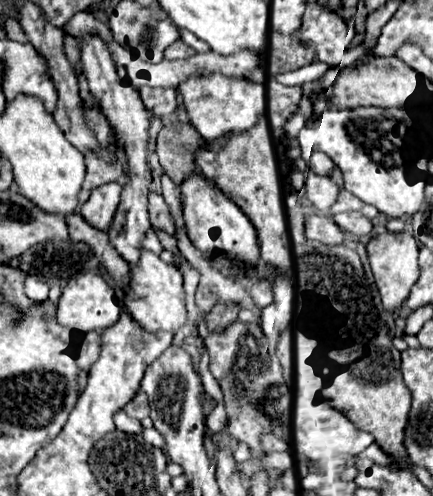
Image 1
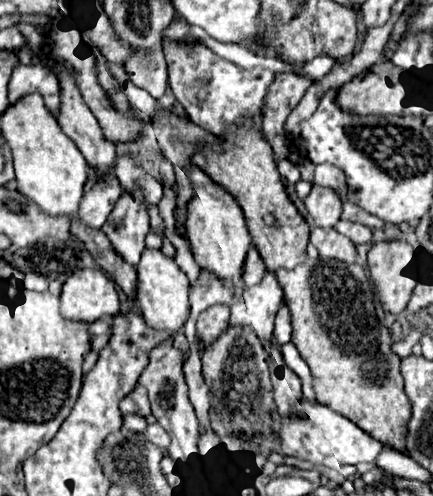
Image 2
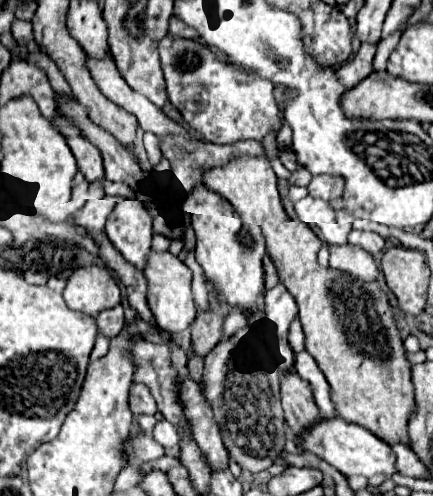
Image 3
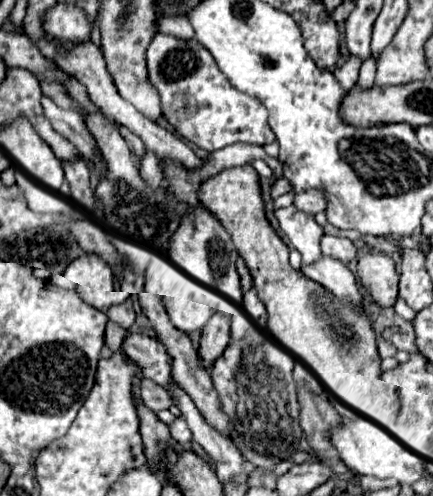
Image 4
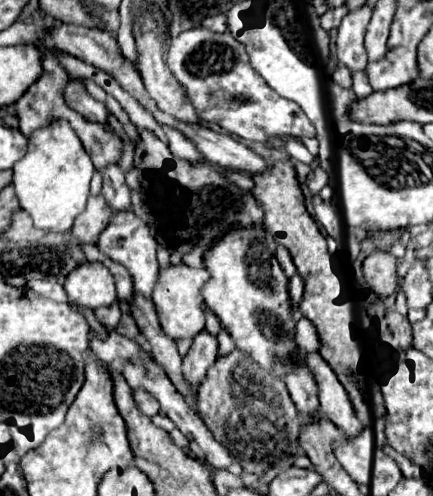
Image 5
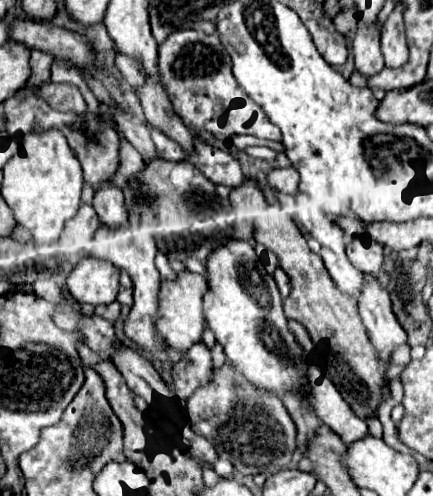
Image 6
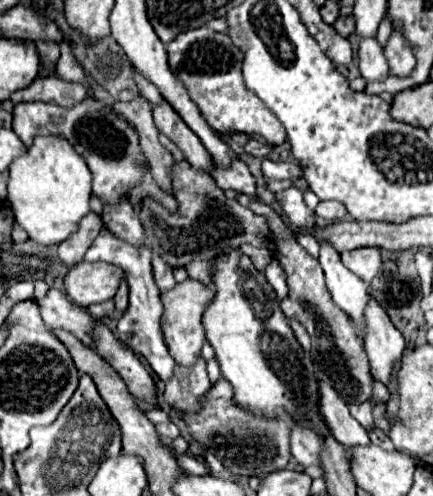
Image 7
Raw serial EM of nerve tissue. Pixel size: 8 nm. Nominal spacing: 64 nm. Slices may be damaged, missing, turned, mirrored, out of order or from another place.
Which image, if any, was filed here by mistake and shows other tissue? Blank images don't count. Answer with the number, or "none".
none

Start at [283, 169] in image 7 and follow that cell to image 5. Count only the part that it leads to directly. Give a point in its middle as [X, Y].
[318, 178]

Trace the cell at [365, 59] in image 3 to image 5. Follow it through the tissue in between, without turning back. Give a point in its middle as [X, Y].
[342, 78]

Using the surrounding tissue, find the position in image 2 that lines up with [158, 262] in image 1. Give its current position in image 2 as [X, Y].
[157, 255]

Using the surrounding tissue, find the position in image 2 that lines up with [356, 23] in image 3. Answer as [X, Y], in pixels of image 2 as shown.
[359, 18]

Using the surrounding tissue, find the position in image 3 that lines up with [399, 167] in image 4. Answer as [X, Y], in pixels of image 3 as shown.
[411, 160]

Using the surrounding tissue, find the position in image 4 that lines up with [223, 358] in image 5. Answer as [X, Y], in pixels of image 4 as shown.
[232, 353]

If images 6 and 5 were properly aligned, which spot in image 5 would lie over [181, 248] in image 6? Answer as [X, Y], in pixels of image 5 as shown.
[187, 248]

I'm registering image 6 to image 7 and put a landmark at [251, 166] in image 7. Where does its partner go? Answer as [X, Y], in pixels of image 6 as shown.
[246, 167]

